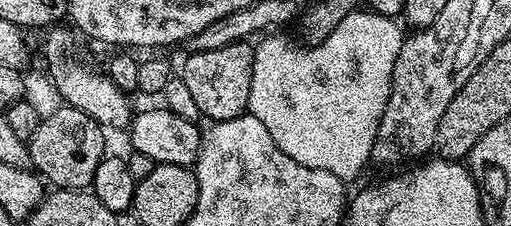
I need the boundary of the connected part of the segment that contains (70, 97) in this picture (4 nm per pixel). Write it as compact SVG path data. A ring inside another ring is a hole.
M63 25L48 30L47 35L47 71L59 90L59 95L68 107L81 109L89 117L93 117L104 128L111 126L126 128L133 118L133 110L127 104L128 96L123 93L110 79L107 73L98 71L89 60L83 56L81 48L75 44L77 35L74 30L66 31Z

